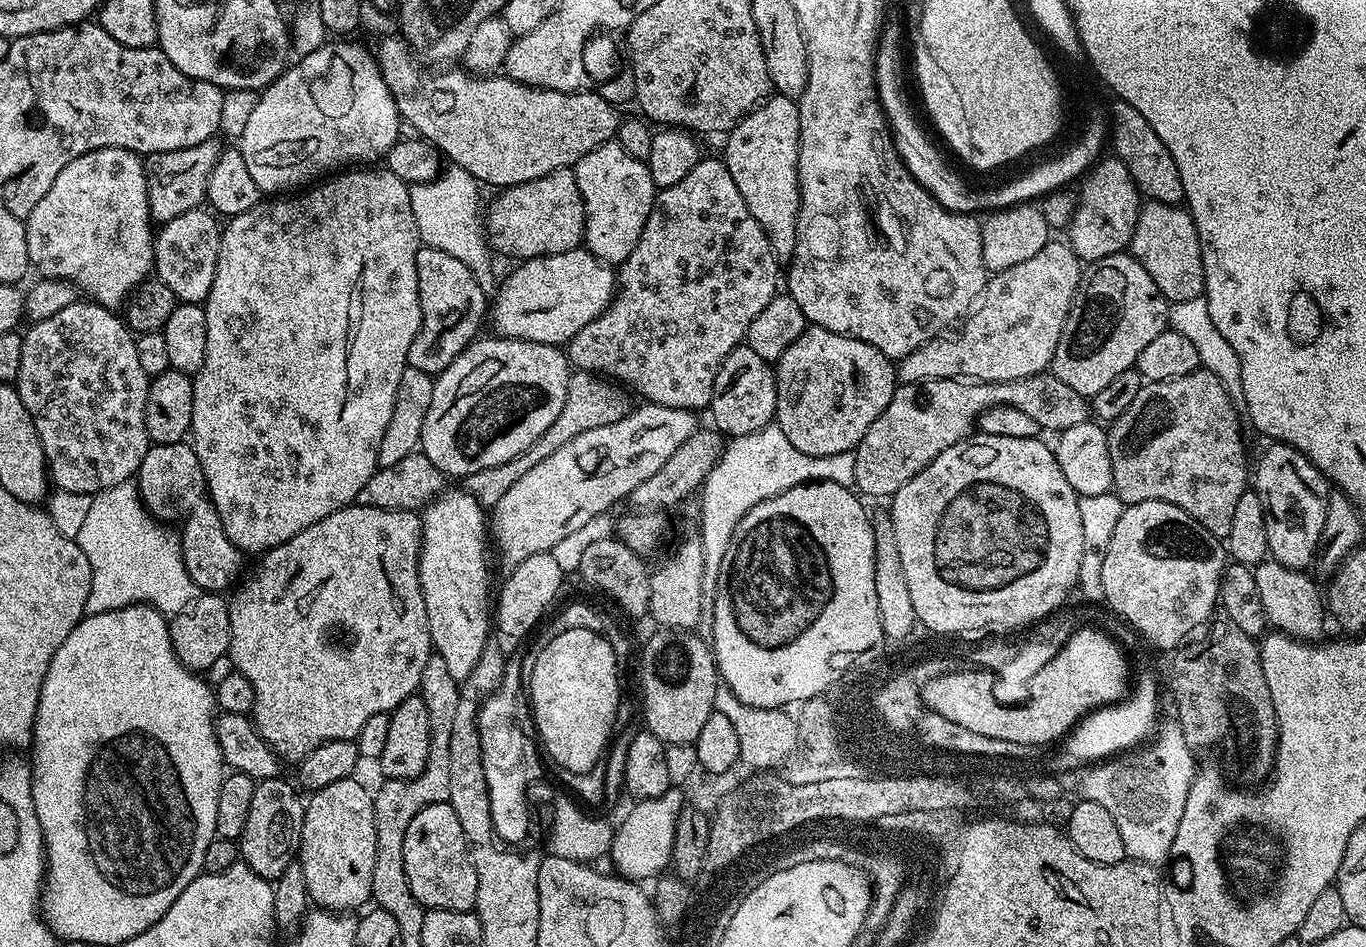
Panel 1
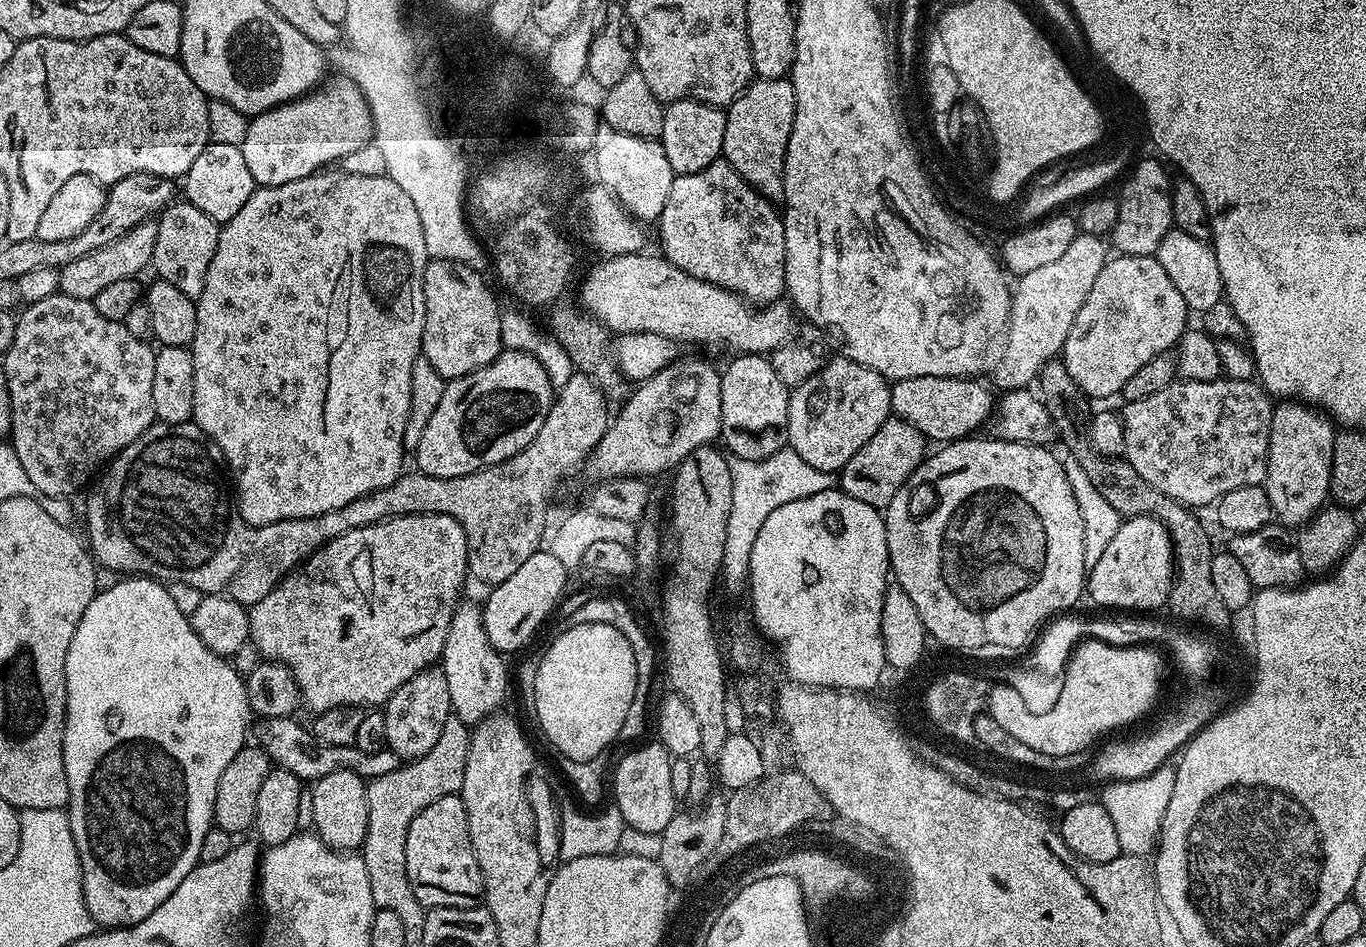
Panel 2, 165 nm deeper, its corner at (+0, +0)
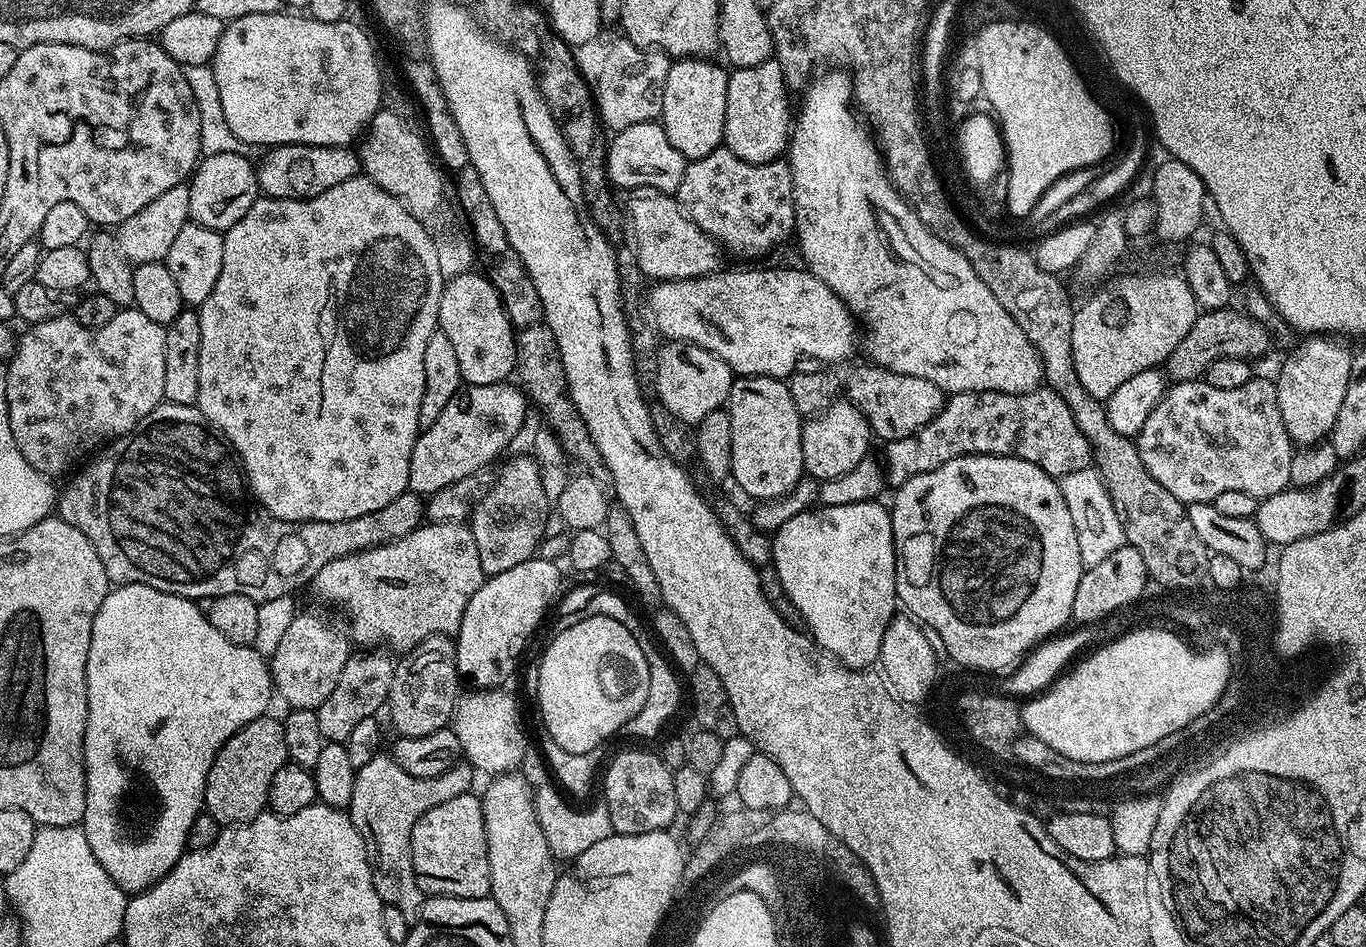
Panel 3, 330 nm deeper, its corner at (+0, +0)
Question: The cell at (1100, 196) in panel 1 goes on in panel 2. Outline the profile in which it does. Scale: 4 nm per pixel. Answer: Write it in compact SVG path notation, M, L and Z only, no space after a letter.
M1159 159L1156 160L1138 162L1136 160L1134 167L1127 173L1129 176L1124 189L1118 192L1120 202L1118 222L1110 233L1111 247L1117 253L1126 256L1155 256L1162 238L1166 238L1166 234L1174 226L1172 222L1173 181L1168 180L1167 170L1159 164L1161 163Z

